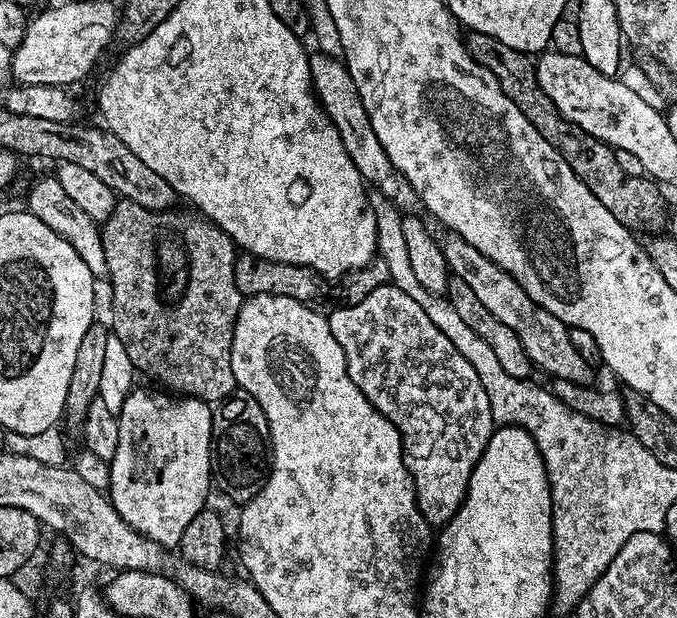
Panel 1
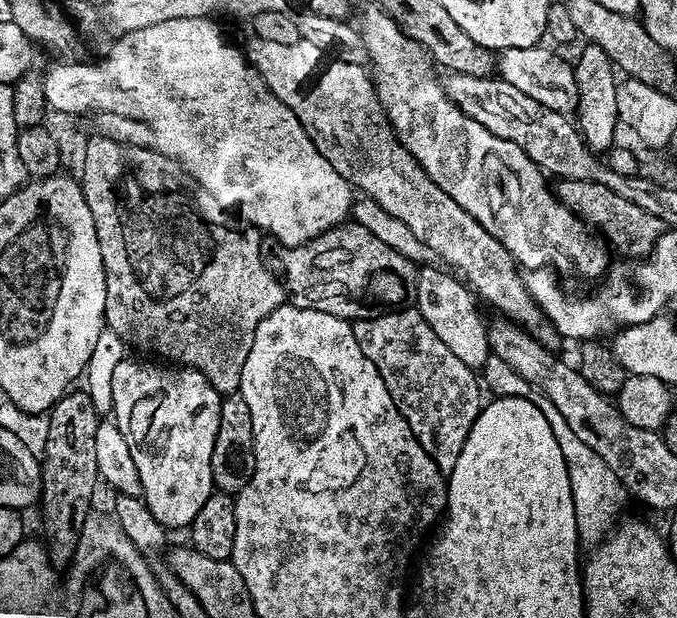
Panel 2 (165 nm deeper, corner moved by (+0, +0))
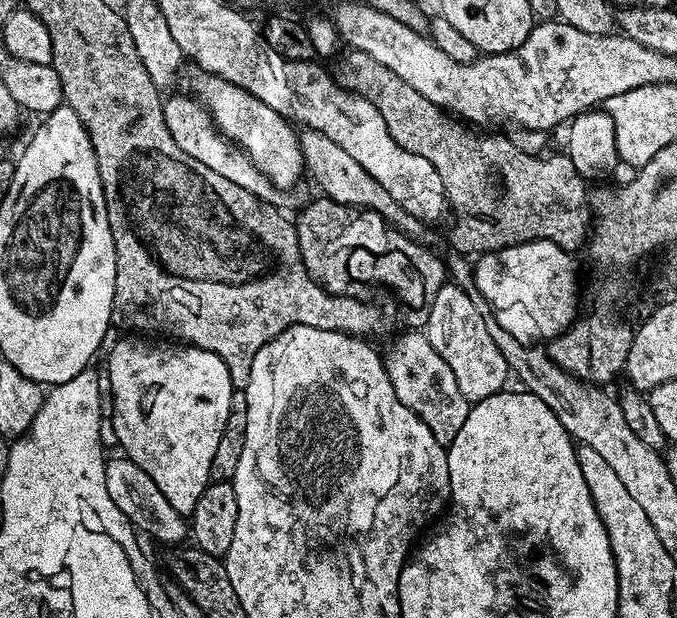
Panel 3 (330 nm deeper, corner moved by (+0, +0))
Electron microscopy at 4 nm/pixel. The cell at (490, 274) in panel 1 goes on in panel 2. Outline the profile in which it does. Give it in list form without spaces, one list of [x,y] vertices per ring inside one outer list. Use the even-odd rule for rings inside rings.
[[[253,39],[251,43],[252,46],[250,50],[248,49],[249,59],[260,69],[260,76],[263,77],[269,90],[282,102],[286,102],[290,110],[294,110],[306,134],[310,134],[314,146],[318,146],[326,162],[330,162],[334,170],[342,174],[342,178],[346,178],[348,183],[365,197],[373,199],[382,206],[388,214],[401,219],[410,228],[411,233],[417,235],[422,242],[426,242],[426,246],[430,246],[430,250],[436,252],[441,261],[445,260],[443,261],[445,265],[450,264],[448,266],[467,281],[481,301],[484,299],[494,304],[503,317],[511,320],[513,324],[522,326],[524,331],[542,346],[553,350],[559,349],[559,344],[562,344],[560,331],[544,317],[543,310],[536,305],[534,298],[529,294],[524,284],[524,276],[513,260],[511,252],[506,250],[506,246],[502,246],[502,242],[498,242],[498,238],[490,235],[474,217],[466,214],[466,210],[462,210],[462,206],[458,206],[458,202],[454,202],[454,198],[450,198],[446,190],[442,190],[442,186],[433,182],[426,174],[426,170],[422,170],[422,166],[400,144],[400,139],[392,129],[386,110],[378,98],[376,88],[372,85],[372,77],[367,67],[337,60],[323,48],[304,40],[294,42],[294,46],[258,39]]]

